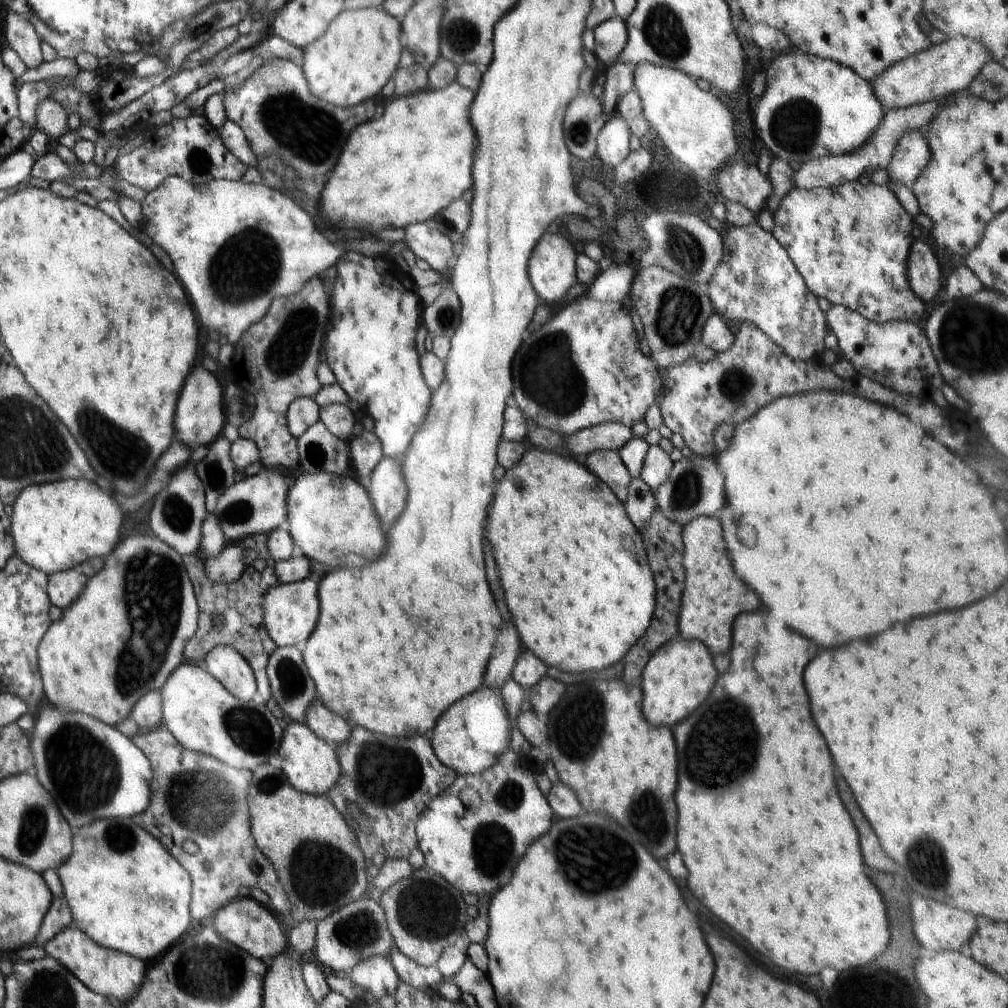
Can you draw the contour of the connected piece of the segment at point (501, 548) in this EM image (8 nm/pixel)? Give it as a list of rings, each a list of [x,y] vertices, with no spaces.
[[[528,446],[520,462],[514,464],[506,472],[506,476],[498,482],[498,488],[494,492],[494,502],[488,514],[488,532],[490,532],[494,556],[496,556],[496,566],[500,572],[500,584],[506,594],[506,606],[514,618],[516,630],[524,646],[534,656],[538,656],[544,664],[548,664],[548,667],[554,666],[566,672],[602,670],[622,660],[626,652],[644,636],[654,614],[656,589],[641,532],[632,524],[623,502],[612,492],[612,489],[585,466],[572,458]]]

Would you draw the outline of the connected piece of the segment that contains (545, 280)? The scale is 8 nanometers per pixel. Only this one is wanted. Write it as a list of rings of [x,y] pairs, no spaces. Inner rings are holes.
[[[546,232],[532,251],[528,265],[529,277],[540,300],[544,300],[545,303],[564,300],[572,293],[573,284],[577,281],[575,275],[577,253],[573,245],[572,242],[568,242],[564,236],[560,236],[558,233],[548,234]]]

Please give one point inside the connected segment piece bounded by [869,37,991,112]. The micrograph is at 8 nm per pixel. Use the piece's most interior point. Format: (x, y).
(944, 69)

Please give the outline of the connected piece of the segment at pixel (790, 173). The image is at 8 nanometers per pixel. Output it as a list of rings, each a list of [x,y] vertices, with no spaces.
[[[776,157],[772,160],[766,174],[772,186],[772,194],[769,196],[766,208],[772,214],[780,207],[786,194],[795,189],[794,174],[795,171],[786,161]]]

